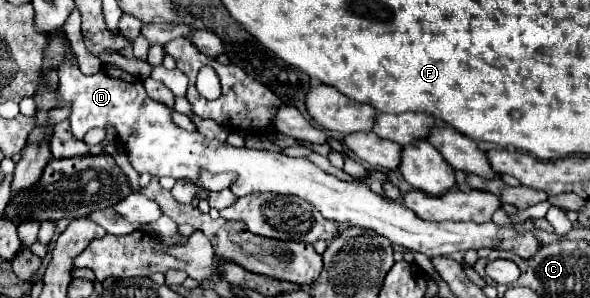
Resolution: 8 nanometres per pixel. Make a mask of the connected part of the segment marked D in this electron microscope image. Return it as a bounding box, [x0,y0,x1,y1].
[56,53,540,257]

